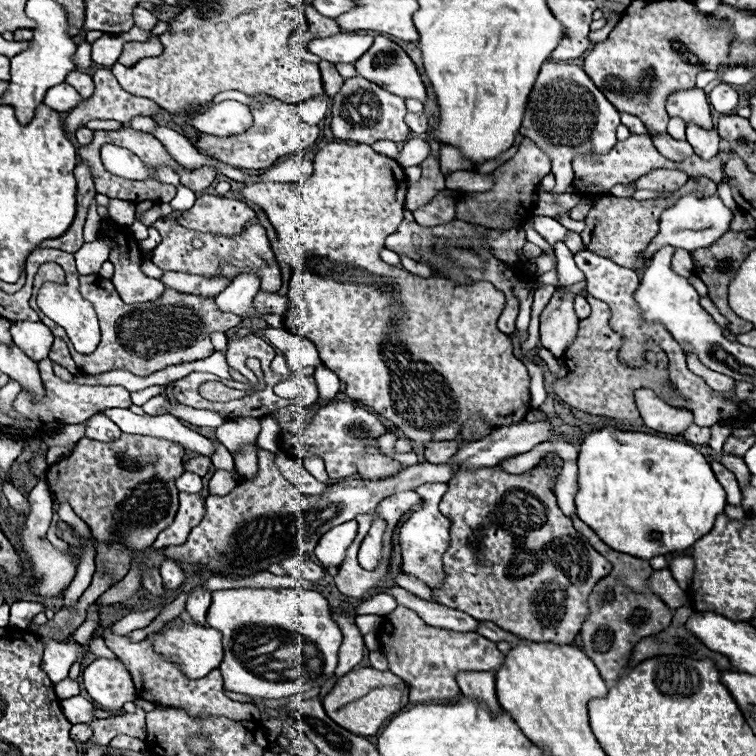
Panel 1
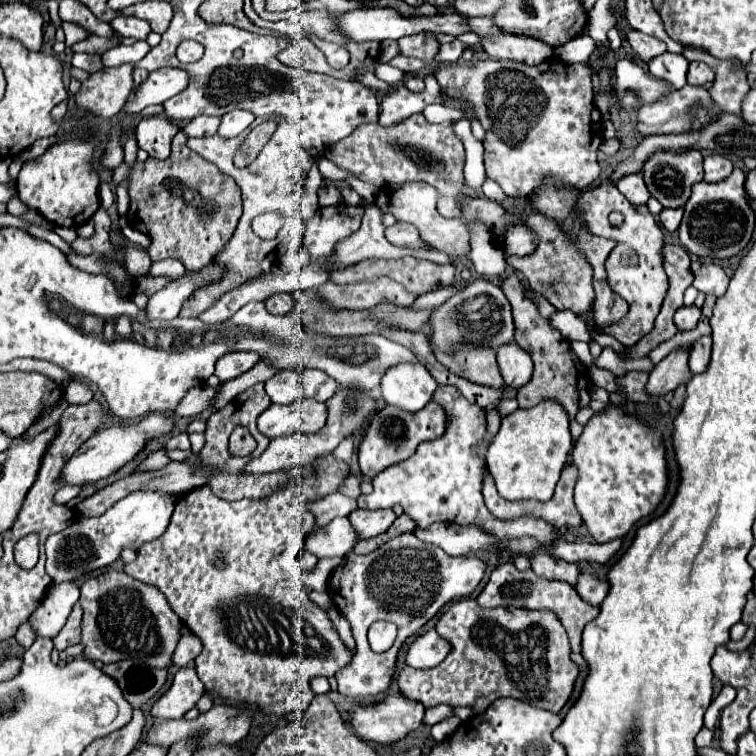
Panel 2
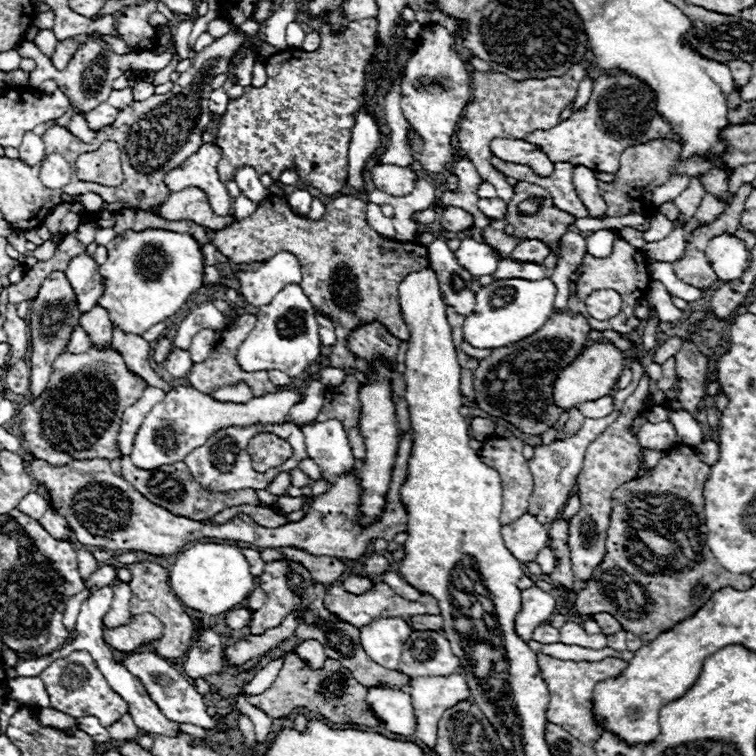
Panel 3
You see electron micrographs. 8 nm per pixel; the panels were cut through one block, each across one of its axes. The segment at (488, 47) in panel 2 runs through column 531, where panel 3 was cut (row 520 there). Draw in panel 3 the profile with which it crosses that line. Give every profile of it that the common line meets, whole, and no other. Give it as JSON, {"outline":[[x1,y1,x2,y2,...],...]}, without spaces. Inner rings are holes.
{"outline":[[48,510,38,522,42,524,42,528,44,528,50,536,54,536,54,538,58,538,58,540,72,534,72,530,68,528,66,520,64,520,60,514,56,514,54,510]]}

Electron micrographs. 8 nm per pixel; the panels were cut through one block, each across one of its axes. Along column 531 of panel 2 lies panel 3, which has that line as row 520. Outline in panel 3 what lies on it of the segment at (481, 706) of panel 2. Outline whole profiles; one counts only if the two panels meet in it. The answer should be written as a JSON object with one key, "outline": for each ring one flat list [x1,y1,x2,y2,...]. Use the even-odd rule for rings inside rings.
{"outline":[[678,444,678,446,674,446,674,448,670,448,670,450,666,450,666,452,662,454,660,464,658,464,652,472,646,472,644,476,634,478,634,480,622,484,620,488,616,488,616,492,614,492,614,496,612,496,612,514,610,514,610,528,608,528,608,538,606,538,606,556,604,556,604,560,598,564,596,572,592,572,592,578,586,582,586,588,576,590,576,592,574,592,574,598,572,598,572,604,574,604,574,608,576,608,576,612,578,612,580,616,594,616,594,614,598,614,598,612,610,612,612,616,616,616,616,620,620,620,620,624,622,624,622,628,624,628,626,632,636,632,636,636,640,636,644,642,648,642,648,640,656,638,658,634,662,634,664,630,670,630,674,624,682,622,684,618,692,616,698,608,704,606,704,602,706,602,716,590,720,590,720,588,724,588,724,586,732,586,732,588,736,588,736,590,748,590,748,588,752,588,754,580,752,580,748,574,732,574,732,572,724,570,724,568,718,564,718,560,716,560,716,556,712,554,712,550,706,546,706,524,704,524,706,518,704,518,704,514,702,514,702,512,704,512,704,494,702,494,702,488,704,488,704,482,708,480,708,474,710,474,710,466,704,466,704,464,696,458,696,452,694,452,690,446]]}

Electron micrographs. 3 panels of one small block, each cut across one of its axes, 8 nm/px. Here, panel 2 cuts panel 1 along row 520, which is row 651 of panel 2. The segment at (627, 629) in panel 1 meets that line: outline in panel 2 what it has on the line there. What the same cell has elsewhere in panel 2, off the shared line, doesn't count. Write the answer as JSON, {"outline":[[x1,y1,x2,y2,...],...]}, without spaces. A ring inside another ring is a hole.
{"outline":[[504,562,500,564,488,584,484,586,484,590,478,596,478,604,484,608,496,608,496,606,514,606,514,608,528,608,528,610,554,610,556,616,562,620,568,636,570,636,570,646,574,654,582,652,582,630,584,626,594,620,600,612,600,606,592,606,588,602,584,602,576,588,570,586,568,582,558,582,558,580,546,580,536,576,532,570,518,570,512,562]]}

